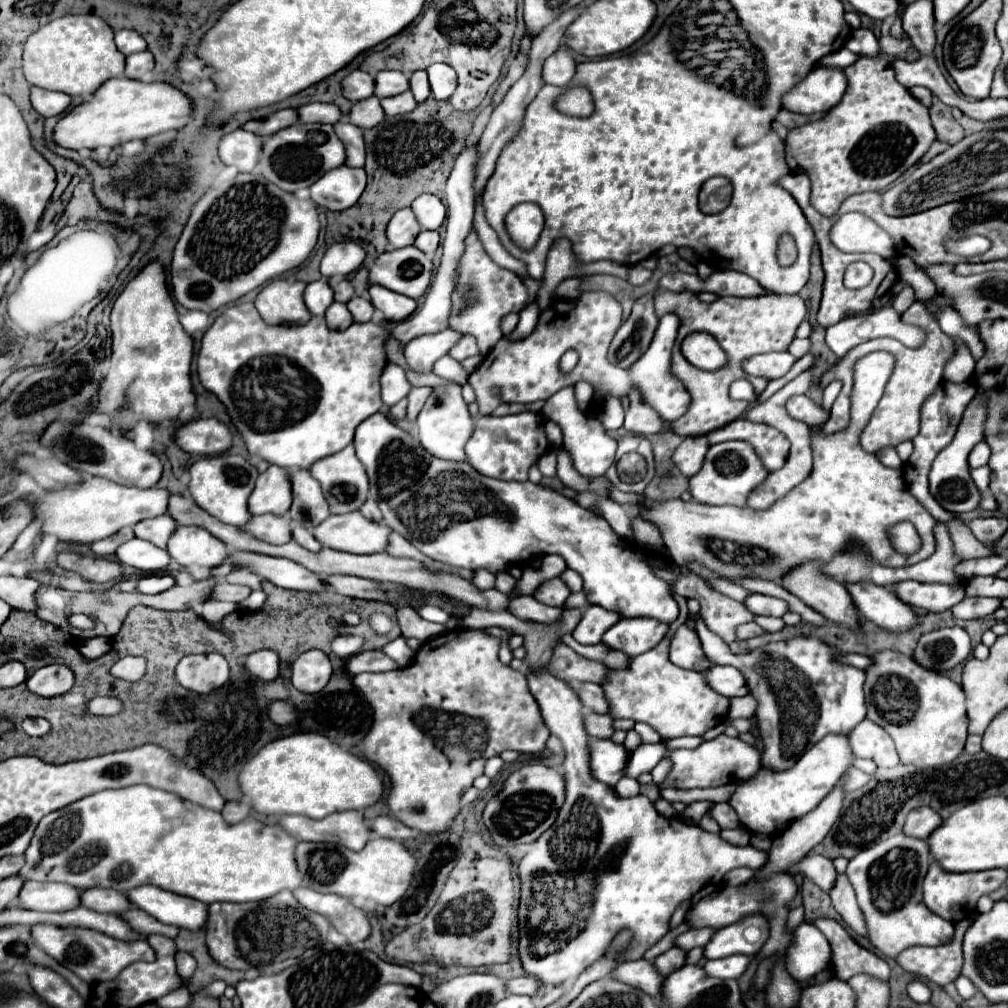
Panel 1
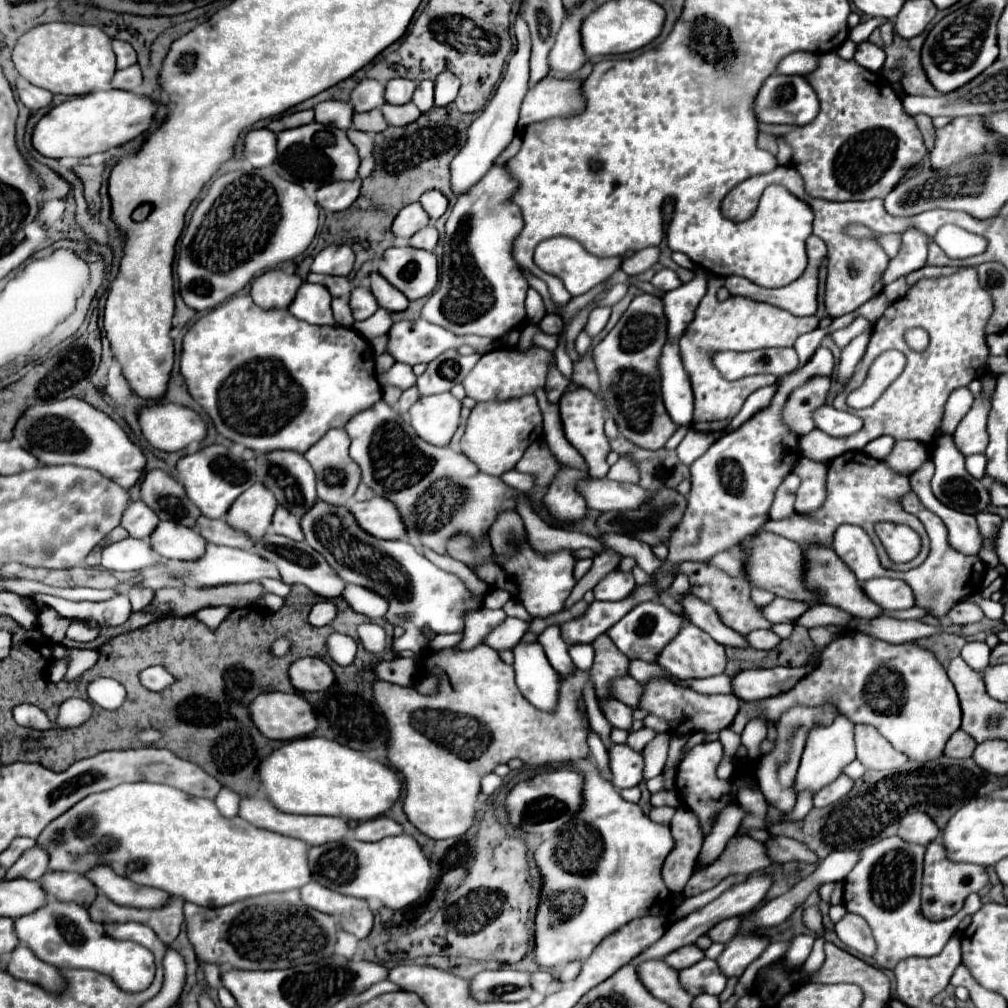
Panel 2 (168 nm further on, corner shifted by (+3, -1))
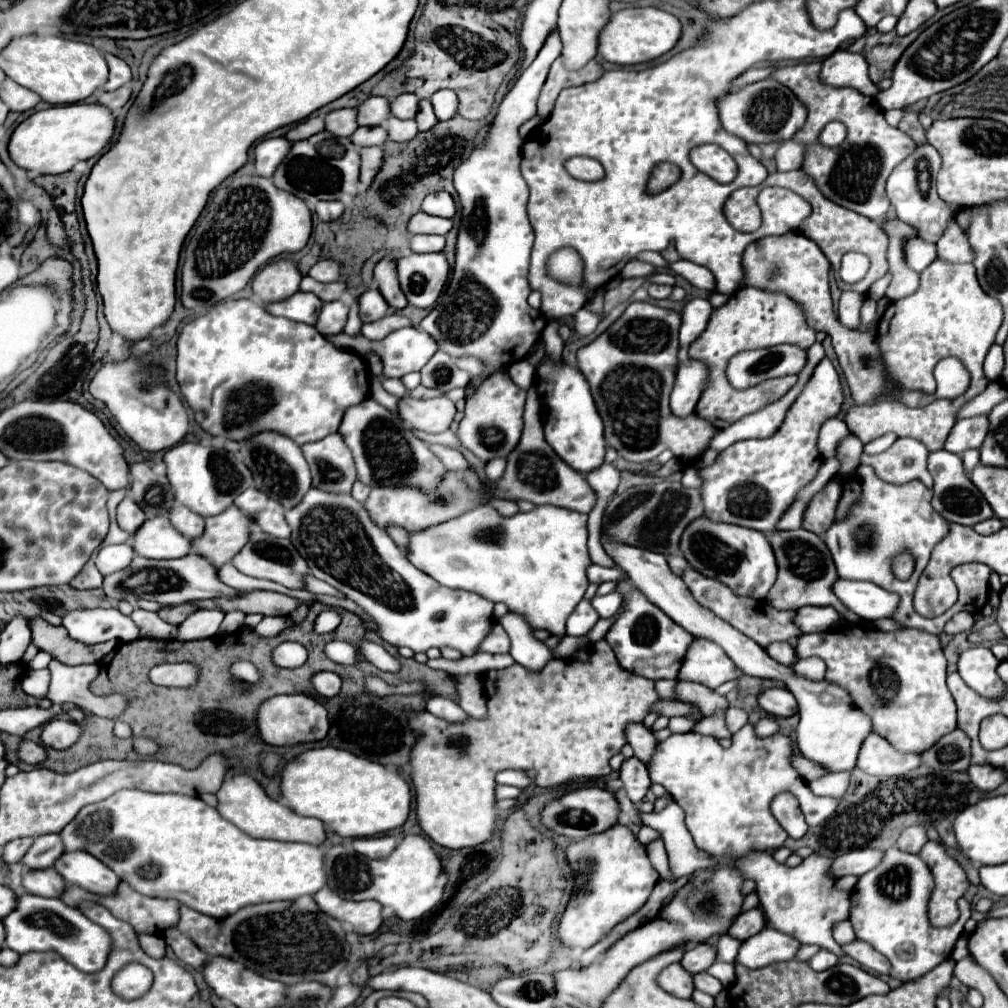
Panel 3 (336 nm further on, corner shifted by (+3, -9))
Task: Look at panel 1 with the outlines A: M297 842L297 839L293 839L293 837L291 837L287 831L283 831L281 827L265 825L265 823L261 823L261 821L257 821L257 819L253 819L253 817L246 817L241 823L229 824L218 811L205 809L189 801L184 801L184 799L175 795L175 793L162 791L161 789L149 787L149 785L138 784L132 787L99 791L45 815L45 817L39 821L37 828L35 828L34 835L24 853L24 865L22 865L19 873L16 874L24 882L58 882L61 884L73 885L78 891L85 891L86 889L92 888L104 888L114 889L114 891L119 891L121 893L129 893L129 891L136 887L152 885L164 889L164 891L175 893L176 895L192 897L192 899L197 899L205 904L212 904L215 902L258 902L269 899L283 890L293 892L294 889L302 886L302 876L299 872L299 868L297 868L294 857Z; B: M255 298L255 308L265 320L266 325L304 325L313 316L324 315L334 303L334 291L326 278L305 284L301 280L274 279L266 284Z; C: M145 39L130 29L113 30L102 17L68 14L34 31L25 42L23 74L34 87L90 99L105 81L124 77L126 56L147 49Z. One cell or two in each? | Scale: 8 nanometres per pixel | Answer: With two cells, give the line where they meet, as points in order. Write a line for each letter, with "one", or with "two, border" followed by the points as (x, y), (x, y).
A: one
B: two, border (306, 284), (303, 292), (304, 304), (313, 315)
C: two, border (114, 30), (114, 44), (126, 55)

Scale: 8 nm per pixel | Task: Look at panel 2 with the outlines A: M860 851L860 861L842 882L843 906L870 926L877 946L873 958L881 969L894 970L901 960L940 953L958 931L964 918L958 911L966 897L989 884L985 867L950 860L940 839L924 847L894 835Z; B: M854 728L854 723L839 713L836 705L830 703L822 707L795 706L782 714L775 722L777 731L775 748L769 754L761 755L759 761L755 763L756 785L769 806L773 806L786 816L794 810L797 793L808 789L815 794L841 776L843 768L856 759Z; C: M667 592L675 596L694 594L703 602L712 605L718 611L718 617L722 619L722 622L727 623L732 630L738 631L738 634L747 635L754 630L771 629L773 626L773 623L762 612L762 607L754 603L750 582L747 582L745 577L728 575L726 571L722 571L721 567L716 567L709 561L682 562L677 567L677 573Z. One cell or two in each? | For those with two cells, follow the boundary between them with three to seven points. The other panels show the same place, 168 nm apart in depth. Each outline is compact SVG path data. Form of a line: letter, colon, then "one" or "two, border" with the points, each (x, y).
A: two, border (925, 847), (920, 882), (920, 911), (932, 921), (938, 921), (957, 913)
B: two, border (838, 713), (834, 715), (829, 724), (818, 724), (808, 731), (793, 785), (796, 793)
C: two, border (677, 573), (683, 572), (687, 576), (691, 592)

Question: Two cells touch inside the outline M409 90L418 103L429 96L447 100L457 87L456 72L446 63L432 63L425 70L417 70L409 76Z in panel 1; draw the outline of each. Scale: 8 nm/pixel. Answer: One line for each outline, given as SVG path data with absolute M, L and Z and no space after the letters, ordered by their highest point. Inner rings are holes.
M432 63L424 70L427 72L432 99L447 100L457 87L456 72L446 63Z
M424 70L412 72L409 76L408 86L411 94L413 94L413 98L418 103L422 103L422 101L425 101L430 96L428 75Z

